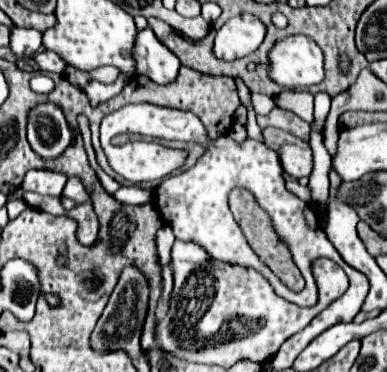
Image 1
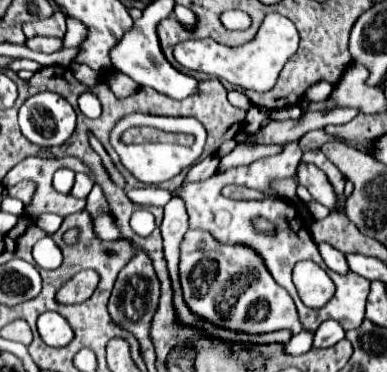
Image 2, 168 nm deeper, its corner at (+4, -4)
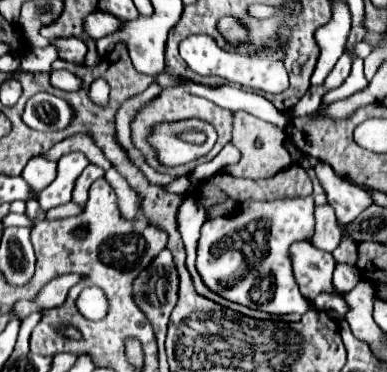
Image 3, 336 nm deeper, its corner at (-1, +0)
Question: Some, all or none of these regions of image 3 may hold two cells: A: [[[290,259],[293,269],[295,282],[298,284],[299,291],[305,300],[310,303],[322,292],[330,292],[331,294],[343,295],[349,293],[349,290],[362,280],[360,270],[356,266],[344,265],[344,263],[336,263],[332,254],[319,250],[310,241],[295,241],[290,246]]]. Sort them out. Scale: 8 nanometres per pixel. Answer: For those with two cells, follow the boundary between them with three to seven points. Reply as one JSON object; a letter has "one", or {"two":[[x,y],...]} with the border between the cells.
{"A":{"two":[[336,263],[332,274],[336,293]]}}

